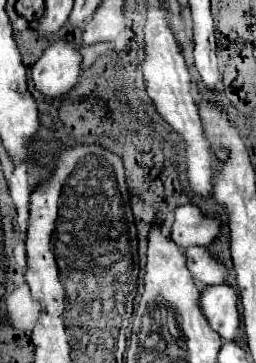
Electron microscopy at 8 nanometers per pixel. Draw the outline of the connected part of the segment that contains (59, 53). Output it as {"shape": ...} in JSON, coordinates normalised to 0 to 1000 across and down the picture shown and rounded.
{"shape":[[[262,105],[207,110],[168,154],[121,182],[121,226],[145,253],[191,270],[254,264],[309,215],[309,127]]]}

